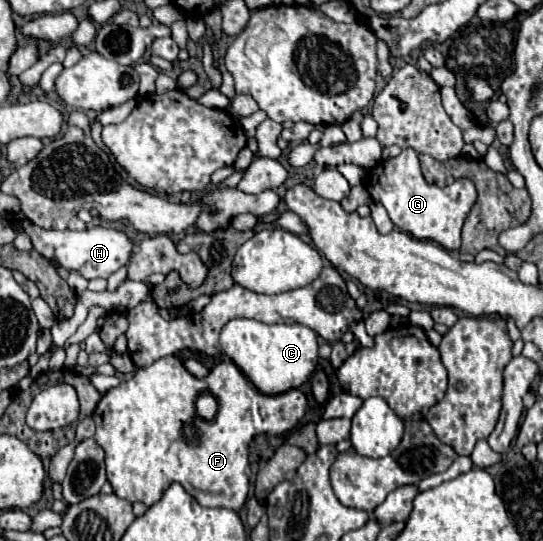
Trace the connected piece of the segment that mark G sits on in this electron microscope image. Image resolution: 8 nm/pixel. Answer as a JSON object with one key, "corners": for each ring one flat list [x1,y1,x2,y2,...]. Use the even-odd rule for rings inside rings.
{"corners":[[409,148,401,150,399,156,383,160,373,170,369,170,365,178,365,188,375,202,383,204,389,218,399,230,413,234,421,240,433,240,445,250,459,250,461,226,477,200,475,184,469,178,455,180,445,188,427,184,421,174,417,152]]}

